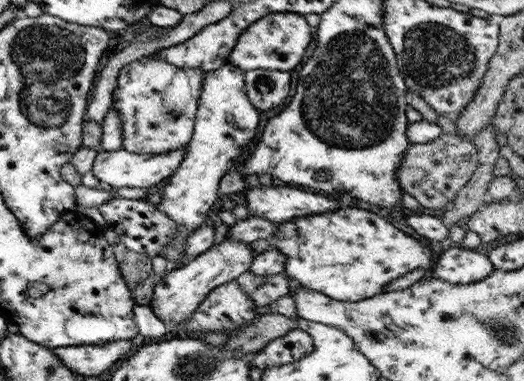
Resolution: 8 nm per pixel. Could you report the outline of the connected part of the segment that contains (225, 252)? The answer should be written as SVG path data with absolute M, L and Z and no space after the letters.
M218 238L208 250L190 262L166 272L153 286L149 306L156 318L169 330L172 330L173 334L175 327L187 320L210 290L242 274L247 270L253 258L254 254L250 251L248 242L240 242L233 238Z

